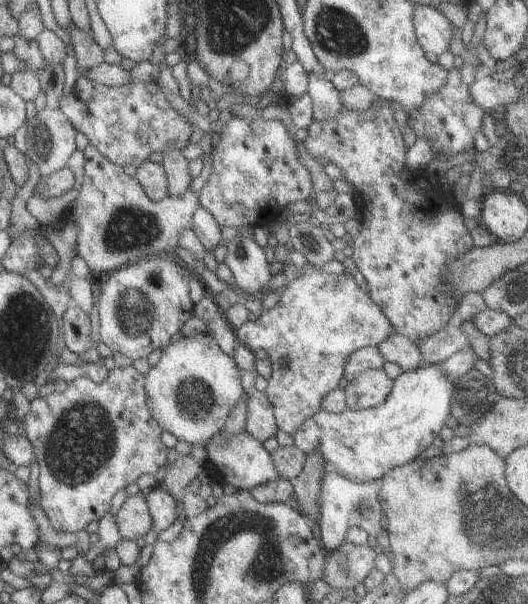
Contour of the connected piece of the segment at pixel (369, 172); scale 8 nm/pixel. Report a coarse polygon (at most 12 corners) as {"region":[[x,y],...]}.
{"region":[[390,100],[301,141],[352,187],[350,255],[391,331],[418,345],[473,246],[438,176],[402,180]]}

